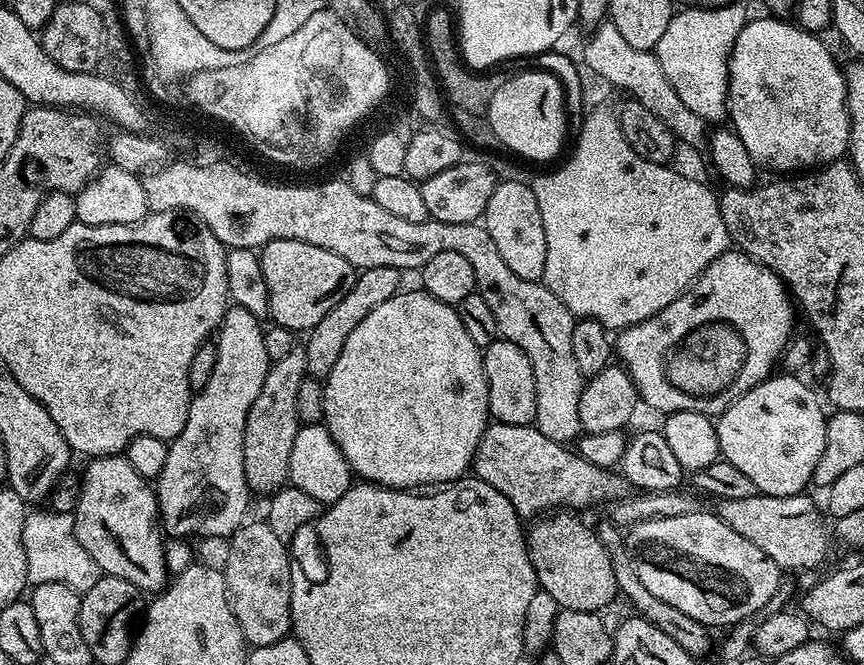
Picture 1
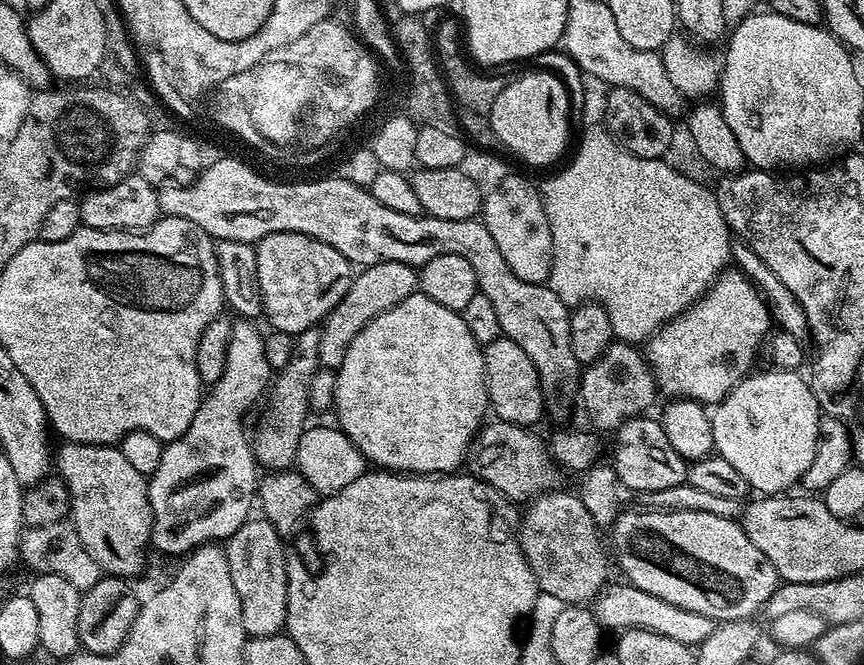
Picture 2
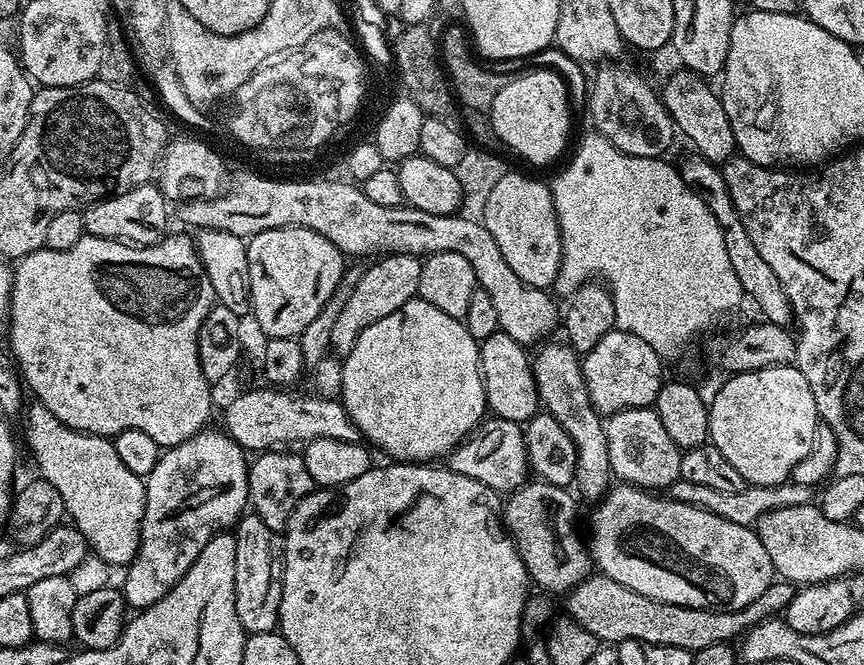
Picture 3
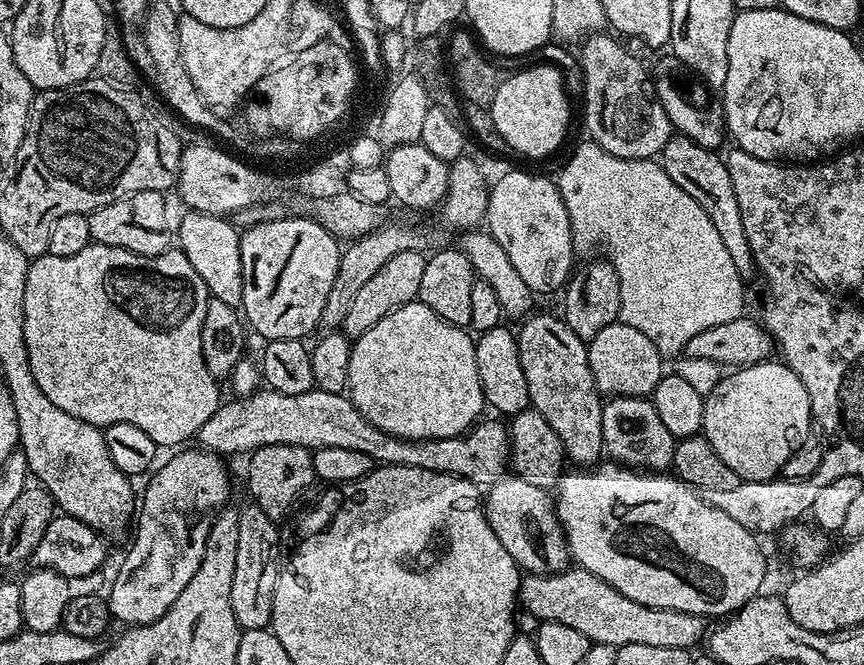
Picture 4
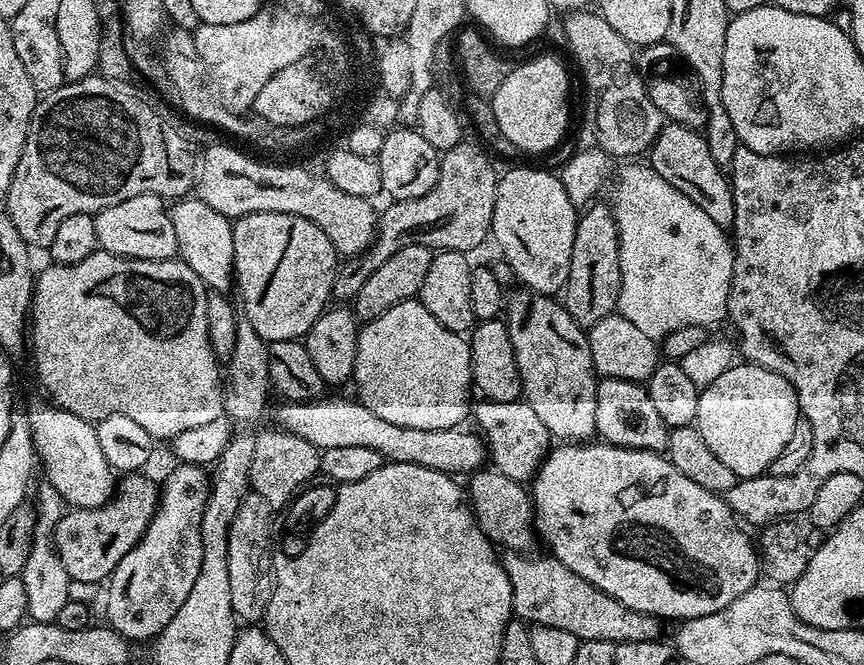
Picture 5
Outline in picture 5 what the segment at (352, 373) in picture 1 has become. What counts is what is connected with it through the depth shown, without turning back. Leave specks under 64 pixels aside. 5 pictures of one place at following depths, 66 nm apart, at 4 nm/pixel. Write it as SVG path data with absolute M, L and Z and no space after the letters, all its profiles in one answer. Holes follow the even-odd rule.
M419 299L398 302L398 306L390 306L390 310L386 310L386 314L367 321L360 328L358 354L356 355L356 365L354 366L355 384L357 392L355 392L355 395L358 397L360 403L366 405L370 410L374 410L374 414L378 414L378 418L386 418L386 422L394 422L394 426L414 426L414 430L446 430L447 428L455 428L463 425L463 420L467 416L469 419L470 416L468 391L471 393L474 388L472 382L471 343L461 333L446 330L446 326L442 326L442 322L438 322L438 318L434 318L434 314L430 314L430 310L426 310L426 306L422 306Z

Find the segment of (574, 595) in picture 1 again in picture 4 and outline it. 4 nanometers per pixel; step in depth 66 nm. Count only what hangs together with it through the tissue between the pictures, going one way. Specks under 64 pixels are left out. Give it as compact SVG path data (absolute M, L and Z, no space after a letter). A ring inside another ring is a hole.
M508 474L487 489L482 503L490 528L498 534L498 542L506 546L506 554L510 554L525 573L543 576L569 567L564 527L556 517L556 501L549 489L530 486L530 482L520 476Z

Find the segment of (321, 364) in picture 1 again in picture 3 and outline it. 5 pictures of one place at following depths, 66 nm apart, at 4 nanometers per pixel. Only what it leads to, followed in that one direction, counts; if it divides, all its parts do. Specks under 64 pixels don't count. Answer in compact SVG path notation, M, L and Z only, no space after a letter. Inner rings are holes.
M393 252L379 257L367 269L361 271L358 286L354 286L354 294L342 306L341 313L334 322L330 333L331 351L337 357L343 358L354 350L354 342L358 342L358 334L366 330L366 326L374 326L386 314L394 314L406 306L406 302L417 299L418 277L422 275L421 257L412 256L408 252ZM380 260L380 261L379 261Z

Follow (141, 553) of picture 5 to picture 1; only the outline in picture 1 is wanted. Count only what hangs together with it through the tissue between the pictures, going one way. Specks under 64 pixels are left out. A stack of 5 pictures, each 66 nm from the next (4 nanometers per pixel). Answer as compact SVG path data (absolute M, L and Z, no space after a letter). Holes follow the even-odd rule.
M232 306L225 312L224 320L215 333L214 343L218 362L214 364L210 382L206 382L201 392L193 395L186 426L170 441L166 454L166 466L162 466L162 474L154 481L158 520L169 537L224 536L228 538L241 524L245 523L247 516L244 515L248 512L250 489L246 482L242 442L250 406L254 406L254 398L258 398L258 393L262 391L262 382L266 382L270 363L266 354L264 330L265 325L258 318L254 318L250 310Z

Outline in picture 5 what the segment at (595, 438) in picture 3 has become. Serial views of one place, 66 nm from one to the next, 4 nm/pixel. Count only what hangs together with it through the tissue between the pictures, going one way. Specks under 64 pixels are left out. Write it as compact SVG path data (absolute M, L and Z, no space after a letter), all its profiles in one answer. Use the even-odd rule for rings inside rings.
M520 288L519 291L512 293L507 297L506 307L504 311L504 318L508 325L508 333L511 338L511 345L514 346L515 361L518 362L518 372L520 378L520 387L523 399L525 403L529 404L534 414L541 419L542 424L546 426L549 435L557 441L565 443L583 443L593 439L595 437L597 419L595 417L595 411L598 410L597 404L597 386L599 384L600 378L596 373L595 366L592 360L592 352L589 346L589 340L587 331L580 327L580 324L574 322L573 318L570 316L569 312L565 310L563 303L560 303L557 299L549 296L543 296L540 293L534 293L529 289Z

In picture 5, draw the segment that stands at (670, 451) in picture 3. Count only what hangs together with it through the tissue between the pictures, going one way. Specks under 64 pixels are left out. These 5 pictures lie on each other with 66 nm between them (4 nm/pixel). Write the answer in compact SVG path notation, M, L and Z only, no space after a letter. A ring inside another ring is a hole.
M618 377L601 379L597 386L597 404L596 431L603 443L612 444L616 448L633 448L647 452L663 453L667 449L669 426L662 422L643 383L620 380Z

